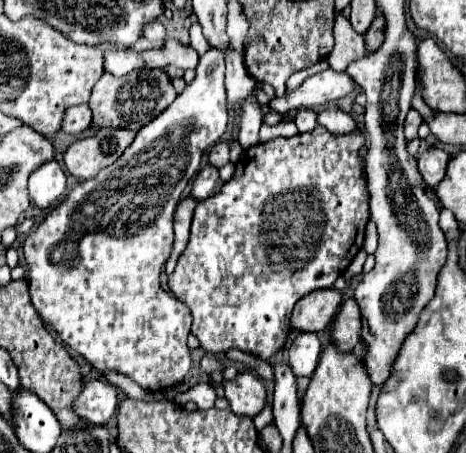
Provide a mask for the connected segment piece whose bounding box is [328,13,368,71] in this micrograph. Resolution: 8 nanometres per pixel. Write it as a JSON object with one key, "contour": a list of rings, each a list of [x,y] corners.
{"contour":[[[342,13],[336,15],[334,39],[336,39],[336,47],[328,55],[328,65],[334,71],[344,71],[348,63],[362,59],[362,55],[368,53],[364,37],[356,35],[356,31],[350,27],[350,21]]]}

